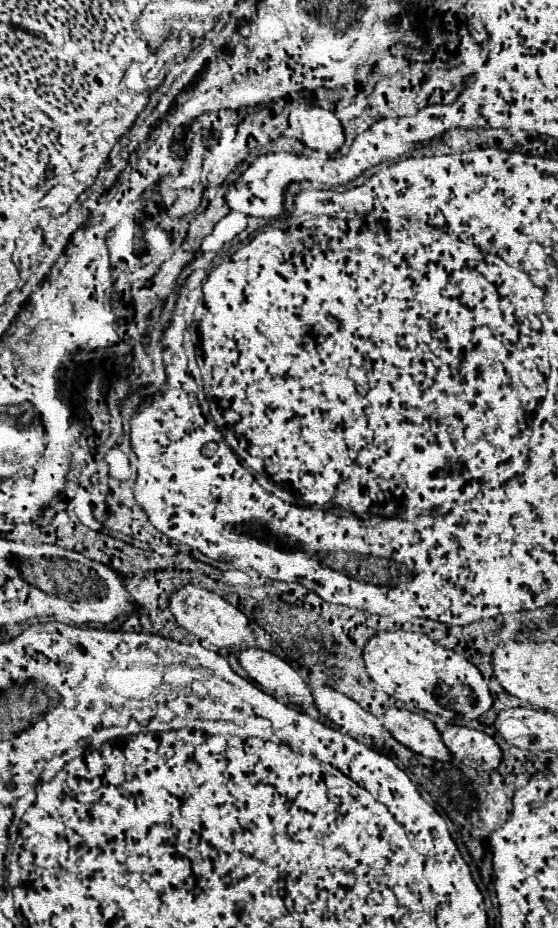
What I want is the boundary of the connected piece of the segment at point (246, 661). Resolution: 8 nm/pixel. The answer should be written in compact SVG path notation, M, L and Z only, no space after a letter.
M246 649L238 661L252 681L274 691L278 697L286 697L302 707L312 703L312 689L306 687L302 675L278 655L266 649Z

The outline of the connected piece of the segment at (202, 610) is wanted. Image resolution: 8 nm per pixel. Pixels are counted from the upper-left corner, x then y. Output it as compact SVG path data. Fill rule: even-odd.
M184 585L172 591L168 595L168 609L174 613L178 625L182 625L186 631L208 641L214 647L230 647L242 643L246 637L252 635L248 619L238 611L238 607L228 603L224 597L206 591L198 585Z

